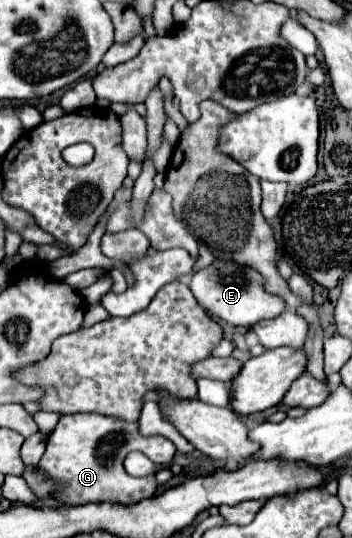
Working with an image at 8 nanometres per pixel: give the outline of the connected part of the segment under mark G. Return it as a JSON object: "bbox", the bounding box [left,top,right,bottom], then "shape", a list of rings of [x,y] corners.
{"bbox":[40,413,176,505],"shape":[[[96,413],[62,415],[56,429],[48,435],[46,453],[40,459],[40,469],[48,479],[56,483],[54,499],[64,505],[86,503],[122,503],[134,505],[140,499],[152,497],[156,491],[154,475],[130,477],[124,471],[124,459],[128,453],[140,451],[158,465],[168,465],[176,453],[176,447],[166,437],[142,437],[136,423],[126,423],[116,417],[104,417]]]}

